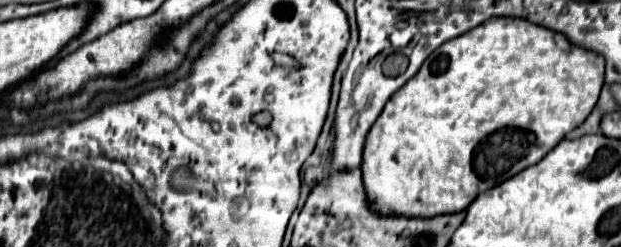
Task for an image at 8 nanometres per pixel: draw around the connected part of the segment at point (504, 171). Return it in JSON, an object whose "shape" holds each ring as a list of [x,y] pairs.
{"shape":[[[495,16],[473,32],[441,44],[417,76],[393,94],[367,134],[361,170],[373,208],[383,214],[425,218],[467,208],[483,188],[499,186],[537,164],[565,134],[581,126],[595,108],[603,84],[605,60],[601,54],[577,48],[559,32],[549,32],[529,20]]]}

